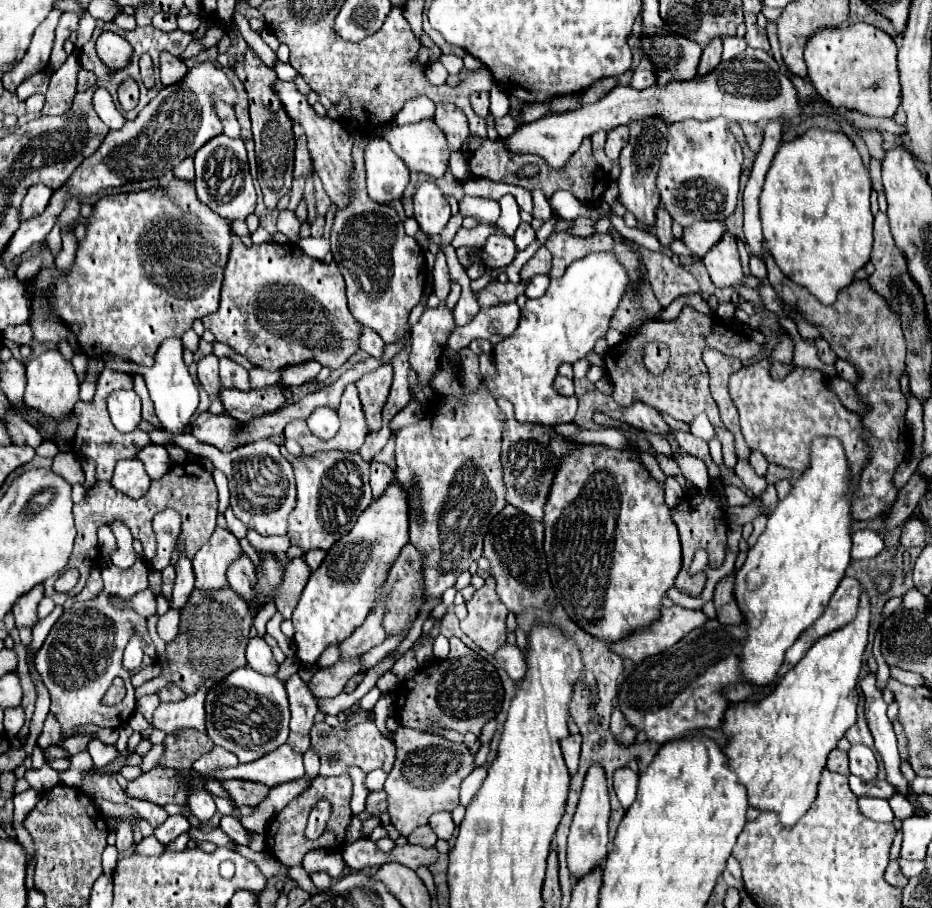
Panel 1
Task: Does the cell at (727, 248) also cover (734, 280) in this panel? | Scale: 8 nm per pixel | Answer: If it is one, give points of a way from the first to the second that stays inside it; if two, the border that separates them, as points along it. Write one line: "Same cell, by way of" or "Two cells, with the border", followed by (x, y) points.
Same cell, by way of (725, 264)

